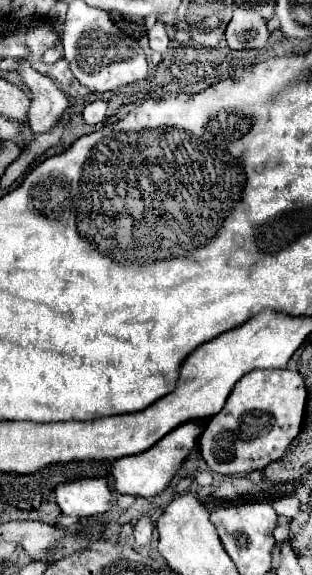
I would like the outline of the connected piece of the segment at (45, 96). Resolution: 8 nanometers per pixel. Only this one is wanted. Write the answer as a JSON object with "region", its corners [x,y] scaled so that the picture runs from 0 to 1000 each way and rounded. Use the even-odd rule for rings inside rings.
{"region":[[[61,101],[54,129],[67,132],[74,146],[93,153],[99,167],[99,198],[93,198],[93,223],[106,230],[151,230],[163,226],[202,195],[228,184],[221,170],[183,153],[183,146],[99,118],[93,101]]]}

